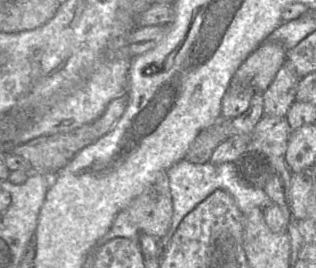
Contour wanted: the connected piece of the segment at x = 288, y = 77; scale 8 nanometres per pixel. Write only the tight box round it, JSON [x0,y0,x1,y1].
[262,59,300,116]

